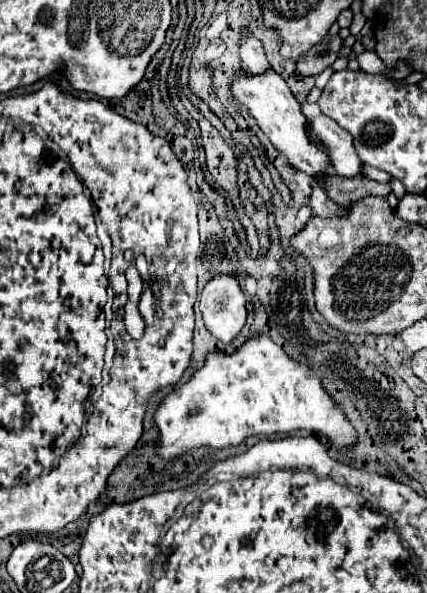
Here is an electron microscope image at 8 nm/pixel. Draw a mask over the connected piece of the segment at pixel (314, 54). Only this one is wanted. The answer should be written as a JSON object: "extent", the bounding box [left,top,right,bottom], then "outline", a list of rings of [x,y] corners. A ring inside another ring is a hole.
{"extent":[297,35,341,77],"outline":[[[327,35],[321,43],[313,45],[313,49],[309,49],[309,53],[305,57],[301,57],[301,61],[297,61],[297,69],[301,75],[305,77],[317,77],[323,69],[327,69],[335,59],[337,53],[341,49],[341,37],[331,37]]]}

